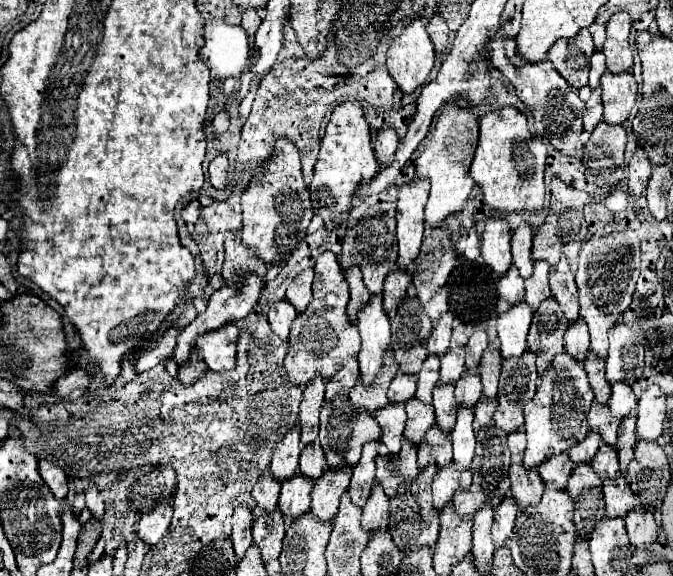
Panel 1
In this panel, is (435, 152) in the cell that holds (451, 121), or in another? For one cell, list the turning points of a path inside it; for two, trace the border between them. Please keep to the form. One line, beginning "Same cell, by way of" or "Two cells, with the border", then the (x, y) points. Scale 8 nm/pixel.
Same cell, by way of (439, 136)

